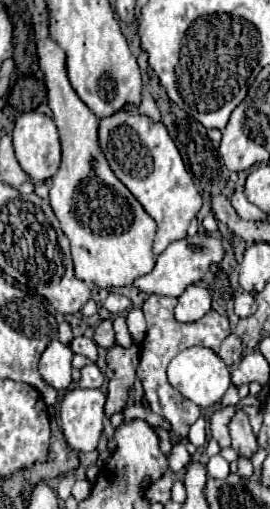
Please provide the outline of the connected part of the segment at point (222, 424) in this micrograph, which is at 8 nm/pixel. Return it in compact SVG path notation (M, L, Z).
M225 407L221 411L215 411L213 417L211 417L211 425L209 425L209 431L213 435L213 439L219 443L221 449L227 449L231 447L231 435L227 431L227 419L229 415L235 413L235 407Z

